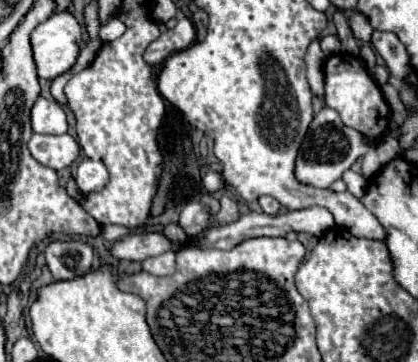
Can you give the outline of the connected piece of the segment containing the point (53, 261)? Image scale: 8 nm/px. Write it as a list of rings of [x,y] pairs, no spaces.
[[[75,238],[53,240],[47,244],[43,254],[55,280],[75,278],[93,266],[93,248]]]

